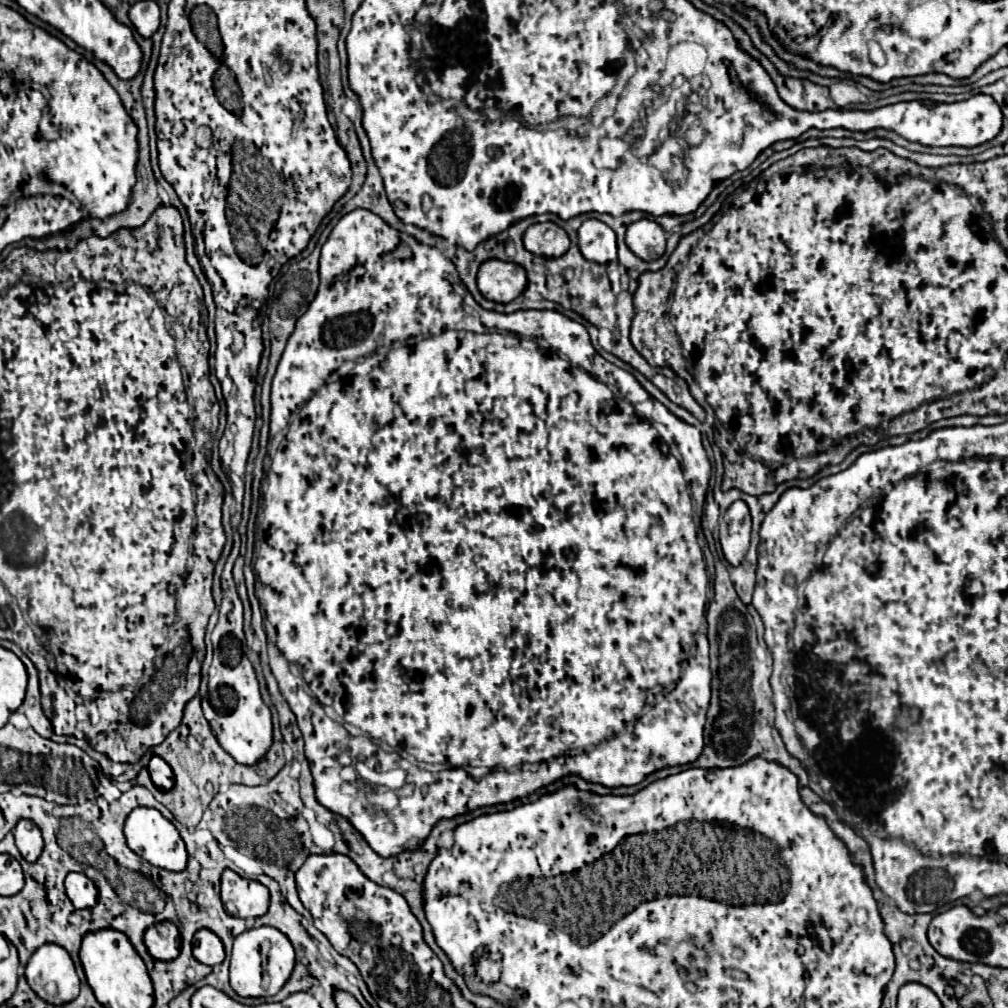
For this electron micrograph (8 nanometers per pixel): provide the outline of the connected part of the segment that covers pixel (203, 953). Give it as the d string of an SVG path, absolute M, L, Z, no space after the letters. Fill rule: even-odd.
M199 930L193 936L193 956L207 966L221 964L225 958L223 942L211 930Z

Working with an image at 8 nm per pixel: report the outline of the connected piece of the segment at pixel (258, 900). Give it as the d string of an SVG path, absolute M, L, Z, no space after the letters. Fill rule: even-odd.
M233 870L221 876L221 898L225 910L237 918L259 918L269 908L269 890L257 882L241 878Z

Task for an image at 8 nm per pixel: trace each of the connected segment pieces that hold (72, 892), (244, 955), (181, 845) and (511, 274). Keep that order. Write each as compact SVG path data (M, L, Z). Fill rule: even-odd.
M69 872L65 892L75 908L93 908L97 904L97 888L83 872Z
M259 926L245 930L233 942L229 980L231 988L243 998L269 998L275 996L289 980L295 966L295 950L289 938L273 926Z
M135 808L125 822L125 836L127 836L127 846L153 866L171 872L181 872L187 866L187 850L185 842L179 836L179 830L155 808Z
M497 258L485 260L477 272L477 286L487 300L511 302L527 286L527 272L515 262L503 262Z

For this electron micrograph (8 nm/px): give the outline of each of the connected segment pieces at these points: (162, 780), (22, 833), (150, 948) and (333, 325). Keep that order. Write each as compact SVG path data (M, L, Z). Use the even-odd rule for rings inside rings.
M153 756L147 768L149 768L151 780L157 788L161 788L161 790L171 790L173 788L173 770L169 768L169 764L163 758Z
M21 820L15 826L13 834L15 834L15 842L17 842L17 848L19 848L21 856L27 862L35 862L41 856L41 850L43 850L41 830L31 820Z
M157 922L145 930L145 946L147 952L155 960L173 960L179 956L181 938L179 930L171 922Z
M357 208L357 210L353 210L353 212L349 212L349 214L345 214L345 216L343 216L343 218L341 218L341 220L339 220L339 222L337 222L337 226L335 226L335 228L333 228L333 230L331 230L331 234L329 234L329 238L327 238L327 242L325 242L325 244L323 244L323 248L321 248L321 262L319 262L319 274L321 274L321 284L319 284L319 290L317 290L317 296L315 296L315 300L313 300L313 302L311 302L311 306L309 306L309 310L307 310L307 312L305 312L305 314L303 314L303 316L301 316L301 318L299 318L299 322L297 322L297 326L295 326L295 334L291 334L291 342L287 342L287 346L285 346L285 352L283 352L283 356L281 356L281 360L279 360L279 366L277 366L277 372L275 372L275 378L273 378L273 384L271 384L271 418L269 418L269 448L267 448L267 452L269 452L269 456L271 456L271 472L269 472L269 474L267 474L267 490L265 490L265 494L263 494L263 498L265 498L265 502L263 502L263 510L259 510L259 511L258 511L258 513L257 513L257 514L261 514L261 516L260 516L260 518L258 518L258 519L259 519L259 520L257 520L257 521L259 521L259 522L257 522L257 526L259 526L259 528L261 528L261 532L263 532L263 540L261 540L261 546L259 546L259 549L258 549L258 547L256 547L256 549L255 549L255 552L254 552L254 564L253 564L253 568L255 568L255 572L257 572L257 574L259 574L259 576L257 576L257 574L255 574L255 596L257 596L257 600L259 600L259 604L263 604L263 608L265 608L265 616L267 616L267 620L269 620L269 624L267 624L267 636L269 636L269 666L270 666L270 669L271 669L271 671L272 671L272 673L273 673L273 675L274 675L274 677L275 677L275 678L276 678L276 681L277 681L277 683L278 683L278 687L279 687L279 690L281 690L281 694L283 694L283 696L285 696L285 700L287 700L287 702L289 702L289 706L291 706L291 710L293 710L293 714L295 714L295 716L297 716L297 724L299 724L299 730L301 730L301 734L303 734L303 740L305 740L305 754L307 754L307 758L309 758L309 762L311 762L311 772L313 772L313 780L315 780L315 794L317 794L317 800L319 800L319 802L321 802L321 804L323 804L323 806L325 806L325 808L327 808L327 810L331 810L331 812L337 812L337 814L341 814L341 816L345 816L345 818L347 818L347 820L349 820L349 822L351 822L351 824L353 824L353 826L355 826L355 828L357 828L357 830L359 830L359 832L361 832L361 836L363 836L363 838L365 838L365 840L367 840L367 844L369 844L369 846L371 846L371 848L373 848L373 850L375 850L375 852L377 852L377 854L379 854L379 856L383 856L383 858L389 858L389 856L397 856L397 854L401 854L401 852L405 852L405 850L417 850L417 848L419 848L419 846L421 846L421 844L423 844L423 842L425 842L425 840L427 840L427 836L429 836L429 834L431 834L431 830L433 830L433 826L435 826L435 824L437 824L437 822L439 822L439 820L443 820L443 818L453 818L453 816L459 816L459 814L465 814L465 812L473 812L473 810L477 810L477 808L483 808L483 806L493 806L493 804L507 804L507 802L513 802L513 800L519 800L519 798L525 798L525 796L529 796L529 794L533 794L533 792L535 792L535 790L539 790L539 788L541 788L541 786L547 786L547 784L551 784L551 782L555 782L555 780L559 780L559 778L563 778L563 776L569 776L569 774L575 774L575 776L579 776L579 778L583 778L583 780L587 780L587 782L595 782L595 784L603 784L603 786L607 786L607 788L617 788L617 786L633 786L633 784L639 784L639 782L641 782L641 780L643 780L643 778L645 778L645 776L649 776L649 774L653 774L653 772L657 772L657 770L663 770L663 768L669 768L669 766L685 766L685 764L691 764L691 762L695 762L695 760L697 760L697 758L699 758L699 754L701 754L701 752L703 752L703 726L705 726L705 714L707 714L707 708L709 708L709 700L711 700L711 670L709 670L709 644L707 644L707 636L705 636L705 630L699 630L699 628L701 628L701 626L703 626L703 624L705 624L705 608L707 608L707 596L705 596L705 594L707 594L707 592L705 592L705 586L709 586L709 576L707 576L707 571L708 571L708 573L709 573L709 575L711 575L711 576L713 576L713 575L714 575L714 573L715 573L715 567L714 567L714 560L713 560L713 558L712 558L712 559L711 559L711 558L706 558L706 557L705 557L705 559L706 559L706 566L707 566L707 570L705 570L705 560L703 560L703 552L701 552L701 546L699 546L699 542L697 542L697 528L695 528L695 522L693 522L693 500L694 500L694 502L695 502L695 510L698 510L698 511L699 511L699 510L704 510L704 504L705 504L705 503L704 503L704 502L705 502L705 498L706 498L706 494L707 494L707 490L708 490L708 484L709 484L709 479L710 479L710 474L711 474L711 464L710 464L710 461L709 461L709 458L708 458L708 457L707 457L707 454L705 454L705 448L703 448L703 444L701 444L701 432L699 432L699 430L697 430L697 428L695 428L695 426L691 426L691 424L687 424L687 422L683 422L683 420L679 420L679 418L677 418L677 416L673 416L673 414L671 414L671 412L669 412L669 410L667 410L667 408L665 408L665 406L663 406L663 404L659 404L659 422L661 422L661 424L663 424L663 425L664 425L664 426L665 426L665 427L666 427L666 429L667 429L667 431L668 431L668 432L669 432L669 433L670 433L670 434L671 434L671 437L672 437L672 440L661 440L661 438L659 438L659 434L657 434L657 430L655 430L655 428L653 428L653 424L651 424L651 422L649 422L649 420L645 420L645 418L643 418L643 416L639 416L639 414L637 414L637 412L635 412L635 408L633 408L633 404L635 404L635 402L643 402L643 400L647 400L647 398L649 398L649 394L647 394L647 390L645 390L645 388L643 388L643 386L641 386L641 384L639 384L639 382L637 382L637 378L635 378L635 376L633 376L633 374L629 374L629 372L625 372L625 370L623 370L623 368L617 368L617 366L615 366L615 364L609 364L609 362L607 362L607 360L605 360L605 358L603 358L603 356L599 356L599 354L597 354L597 352L595 352L595 350L593 350L593 346L591 346L591 340L589 340L589 334L587 334L587 330L585 330L585 326L583 326L583 324L579 324L579 322L575 322L575 320L571 320L571 318L567 318L567 316L563 316L563 314L559 314L559 312L555 312L555 310L517 310L517 312L513 312L513 314L499 314L499 312L493 312L493 310L483 310L483 308L481 308L481 306L479 306L479 304L477 304L477 302L475 302L475 300L473 300L473 296L471 296L471 294L469 294L469 290L467 290L467 288L465 288L465 286L463 286L463 282L461 282L461 278L459 278L459 274L457 274L457 268L455 268L455 264L453 264L453 262L451 262L451 260L449 260L449 258L447 258L447 256L445 256L445 254L443 254L443 252L441 252L441 250L439 250L439 248L435 248L435 246L429 246L429 244L421 244L421 242L417 242L417 240L415 240L415 238L413 238L413 236L411 236L411 234L403 234L403 232L399 232L399 230L395 230L395 228L391 228L391 226L389 226L389 224L387 224L387 222L385 222L385 220L383 220L383 218L379 218L379 216L377 216L377 214L373 214L373 212L369 212L369 210L363 210L363 208ZM465 308L475 308L475 310L477 310L477 312L479 312L479 318L481 318L481 324L483 324L483 326L485 326L485 328L487 328L487 330L491 330L491 328L495 328L495 330L497 330L497 332L485 332L485 334L475 334L475 332L465 332L465 330L455 330L455 328L447 328L447 326L449 326L449 324L457 324L457 322L461 322L461 320L463 320L463 314L465 314ZM347 360L357 360L357 364L355 364L355 366L353 366L353 370L351 370L351 372L349 372L349 374L347 374L347 376L345 376L345 378L333 378L333 380L331 380L331 376L333 376L333 374L335 374L335 372L337 372L337 370L339 370L339 366L341 366L341 364L343 364L343 362L347 362ZM289 664L295 664L295 666L297 666L297 668L299 668L299 674L297 674L297 676L295 676L295 674L293 674L293 672L291 672L291 670L289 670ZM303 682L307 682L307 686L309 686L309 690L311 690L311 692L313 692L313 696L311 696L311 694L307 694L307 692L305 692L305 684L303 684ZM319 704L321 704L321 706L325 706L325 704L327 704L327 706L333 706L333 708L335 708L335 712L337 712L337 714L341 714L341 716L343 716L343 718L345 718L345 720L347 720L347 722L353 722L353 724L355 724L355 726L359 726L359 728L361 728L361 730L363 730L363 732L367 732L367 734L371 734L371 736L373 736L373 738L377 738L377 740L383 740L383 742L387 742L387 744L389 744L389 746L391 746L391 748L399 748L399 746L401 746L401 748L403 748L403 750L405 750L405 752L409 752L409 754L411 754L411 756L415 756L415 760L423 760L423 762L439 762L439 764L451 764L451 766L453 766L453 768L459 768L459 770L449 770L449 772L437 772L437 774L431 774L431 772L429 772L429 771L425 771L425 770L421 770L421 769L419 769L419 768L418 768L418 767L416 767L416 766L414 766L414 771L413 771L413 782L415 782L415 792L413 792L413 794L411 794L411 796L407 796L407 798L399 798L399 806L397 806L397 808L393 808L393 810L387 810L387 812L381 812L381 816L373 816L373 814L371 814L371 812L365 812L365 814L353 814L353 812L351 812L351 796L345 796L345 794L341 794L341 784L343 784L343 780L341 780L341 776L339 776L339 772L341 772L341 765L342 765L342 766L344 766L344 765L349 765L349 758L348 758L348 760L345 760L345 761L347 761L347 762L346 762L346 763L348 763L348 764L344 764L344 755L347 755L347 754L346 754L346 752L342 752L342 753L343 753L343 754L341 754L341 748L343 748L343 744L341 744L341 742L343 742L343 740L341 740L341 736L339 736L339 724L337 724L337 722L335 722L335 721L333 721L333 720L331 720L331 718L327 718L327 714L325 714L325 712L323 712L323 708L321 708L321 706L319 706ZM527 764L539 764L539 770L527 770ZM461 766L487 766L487 768L491 768L491 772L489 772L489 774L487 774L487 776L483 776L483 778L481 778L481 780L479 780L479 782L475 782L475 780L471 780L471 776L469 776L469 774L467 774L467 772L463 772L463 770L461 770Z

